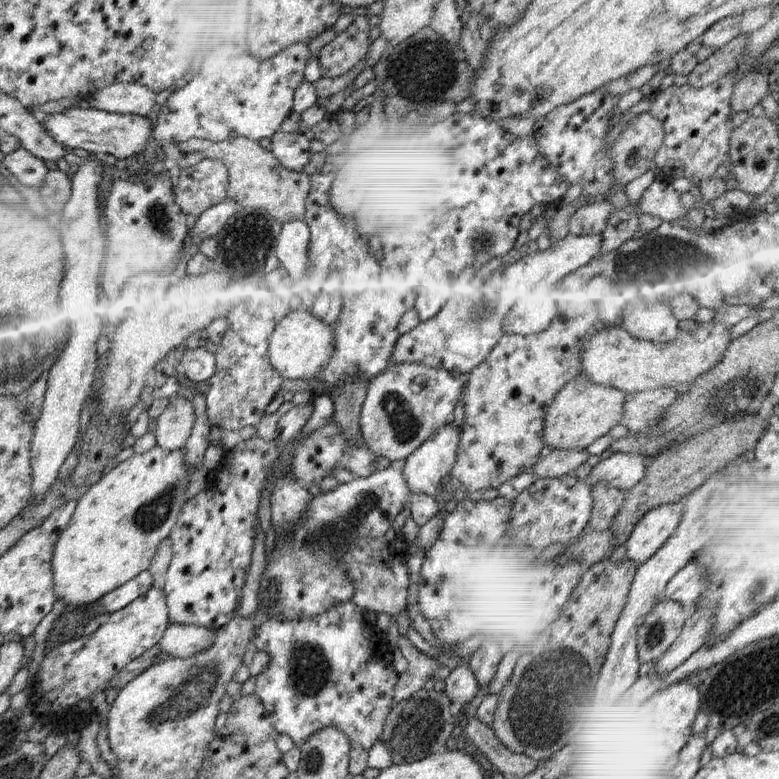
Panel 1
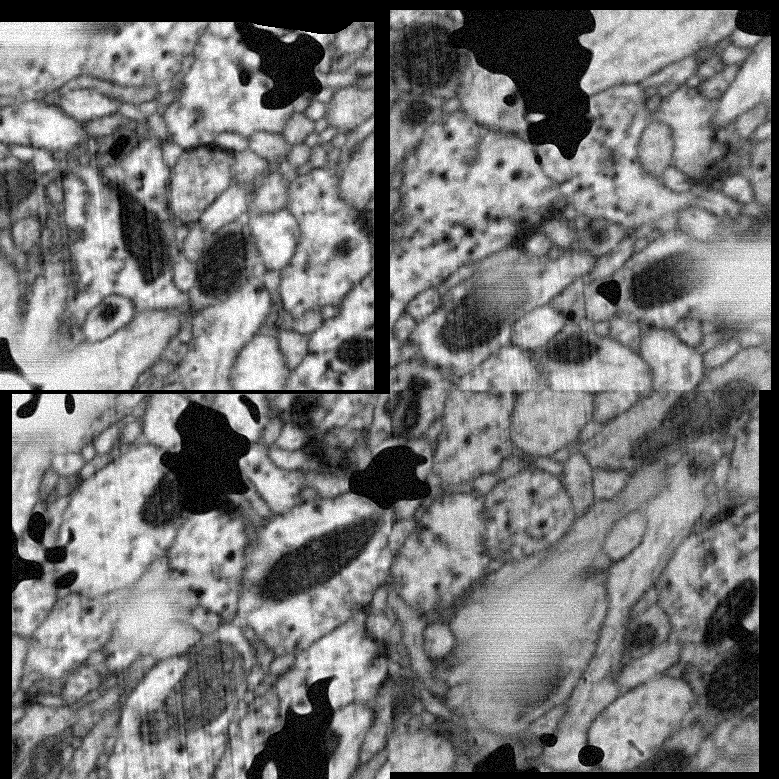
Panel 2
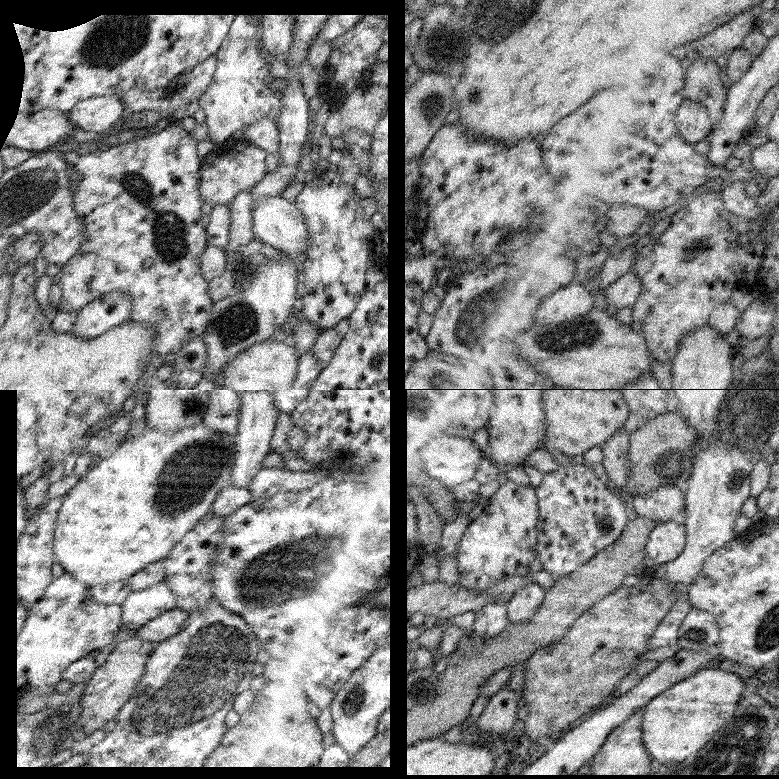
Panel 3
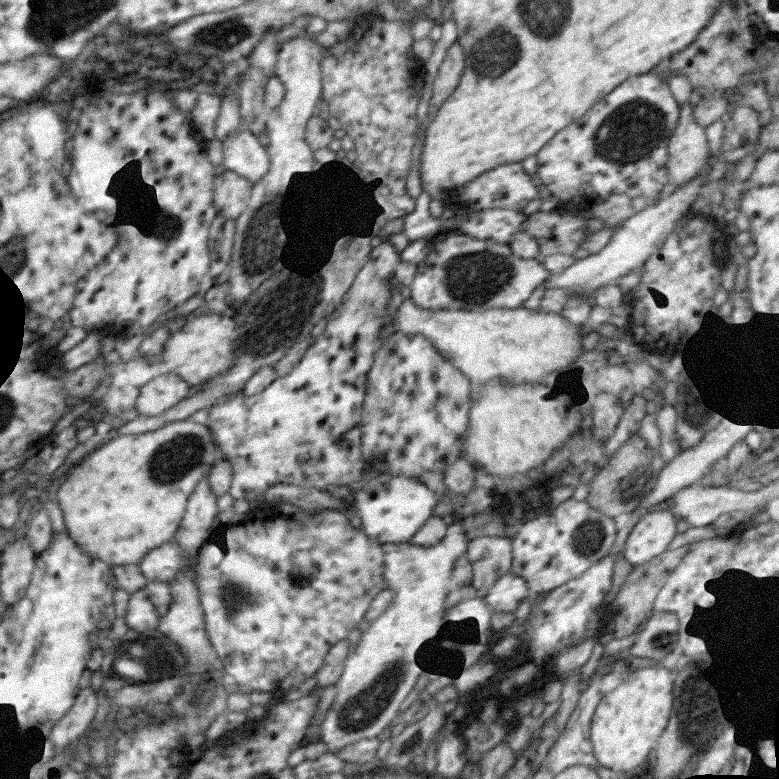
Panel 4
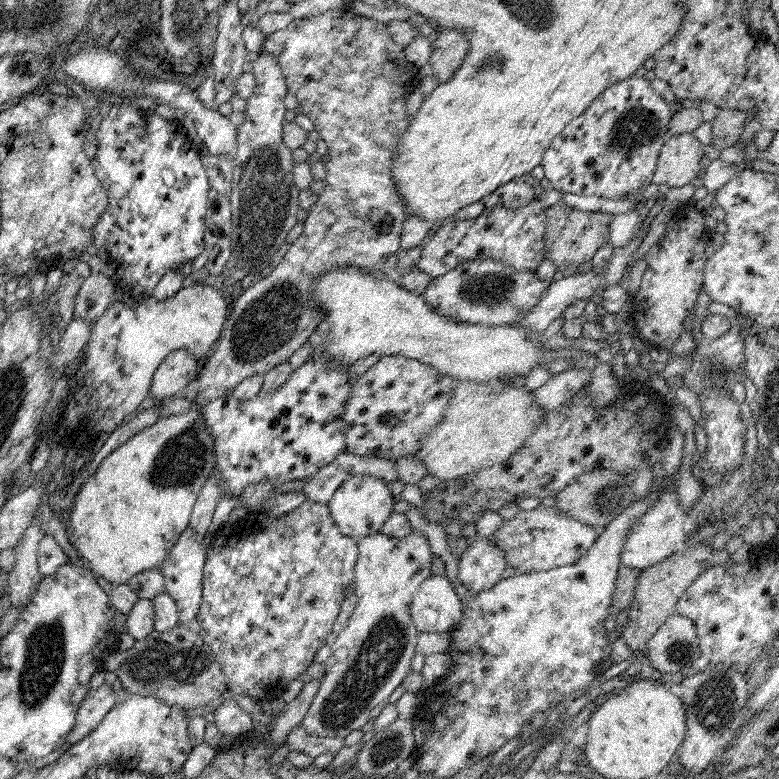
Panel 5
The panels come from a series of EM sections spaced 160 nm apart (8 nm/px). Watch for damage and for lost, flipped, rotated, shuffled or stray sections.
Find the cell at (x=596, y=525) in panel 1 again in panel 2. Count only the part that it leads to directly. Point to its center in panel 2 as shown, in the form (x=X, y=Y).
(x=579, y=474)

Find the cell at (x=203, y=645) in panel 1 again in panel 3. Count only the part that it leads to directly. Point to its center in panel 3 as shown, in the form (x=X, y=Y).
(x=169, y=625)

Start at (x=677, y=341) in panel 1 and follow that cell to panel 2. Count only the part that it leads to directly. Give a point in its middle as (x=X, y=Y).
(x=583, y=370)

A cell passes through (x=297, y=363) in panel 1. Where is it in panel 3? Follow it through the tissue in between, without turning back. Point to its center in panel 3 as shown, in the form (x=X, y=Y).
(x=263, y=375)

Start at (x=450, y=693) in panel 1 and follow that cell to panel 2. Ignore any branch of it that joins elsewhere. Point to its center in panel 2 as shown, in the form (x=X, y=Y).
(x=440, y=644)

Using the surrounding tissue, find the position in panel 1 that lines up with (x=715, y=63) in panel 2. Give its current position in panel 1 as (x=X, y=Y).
(x=701, y=55)

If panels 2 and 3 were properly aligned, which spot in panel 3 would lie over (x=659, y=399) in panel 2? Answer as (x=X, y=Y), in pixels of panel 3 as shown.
(x=695, y=408)

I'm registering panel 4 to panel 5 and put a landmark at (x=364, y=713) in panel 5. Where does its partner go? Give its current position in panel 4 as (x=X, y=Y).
(x=378, y=717)

